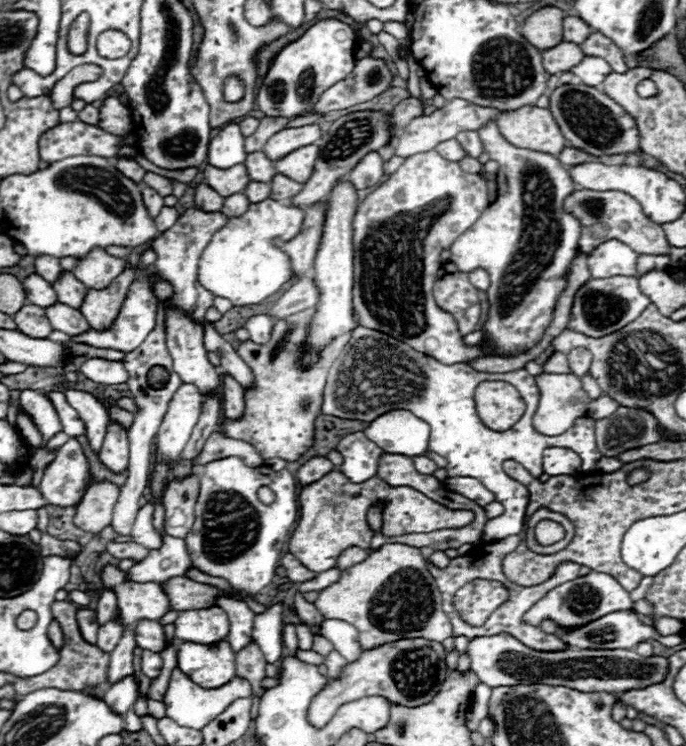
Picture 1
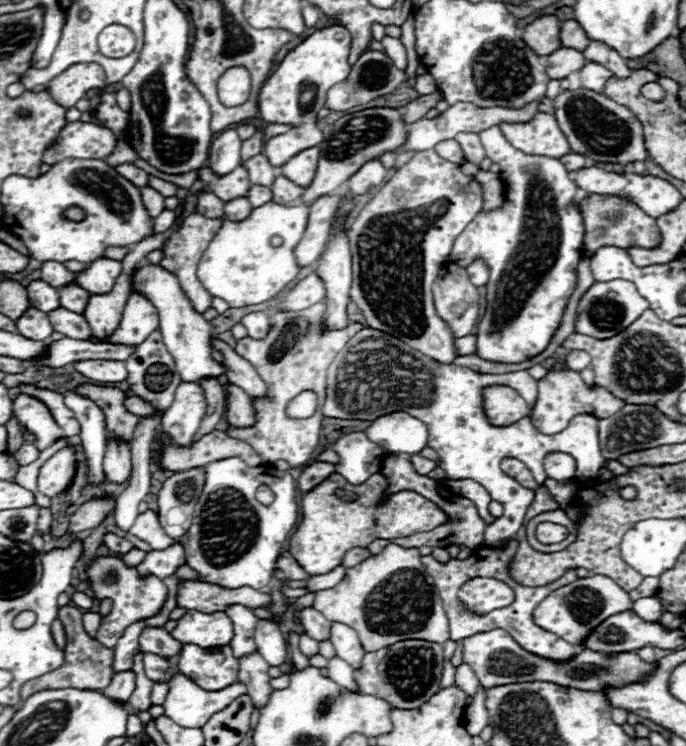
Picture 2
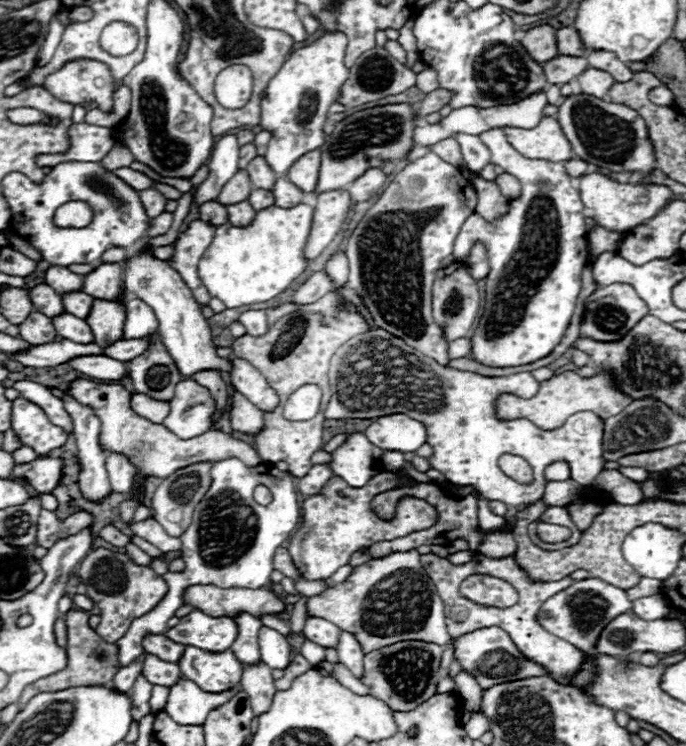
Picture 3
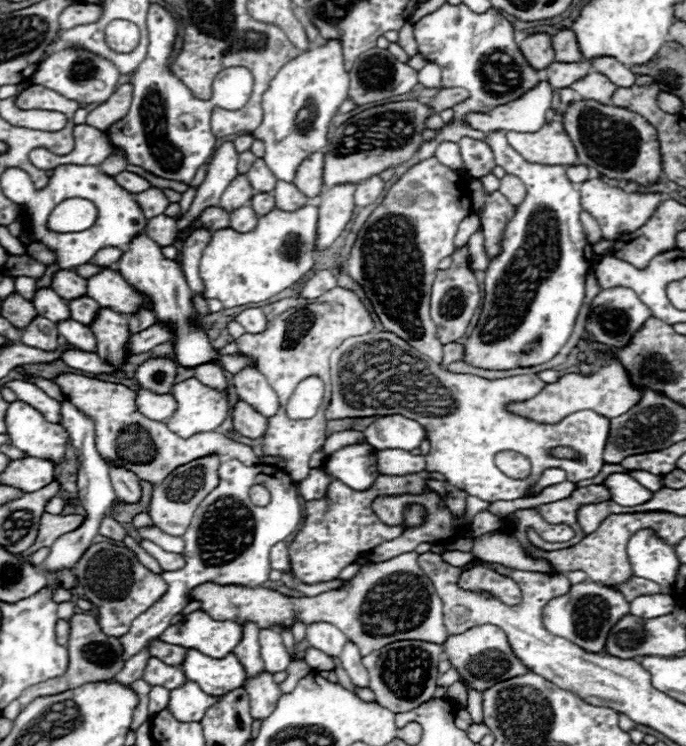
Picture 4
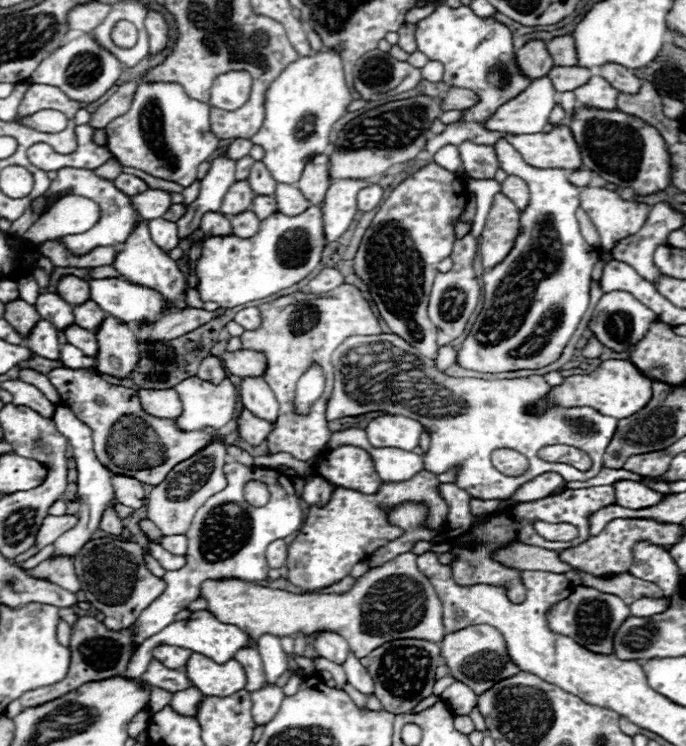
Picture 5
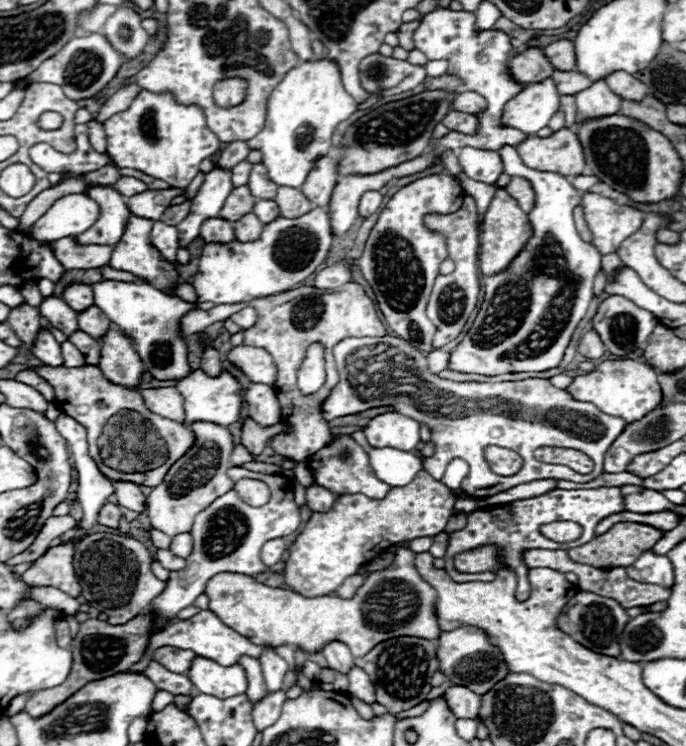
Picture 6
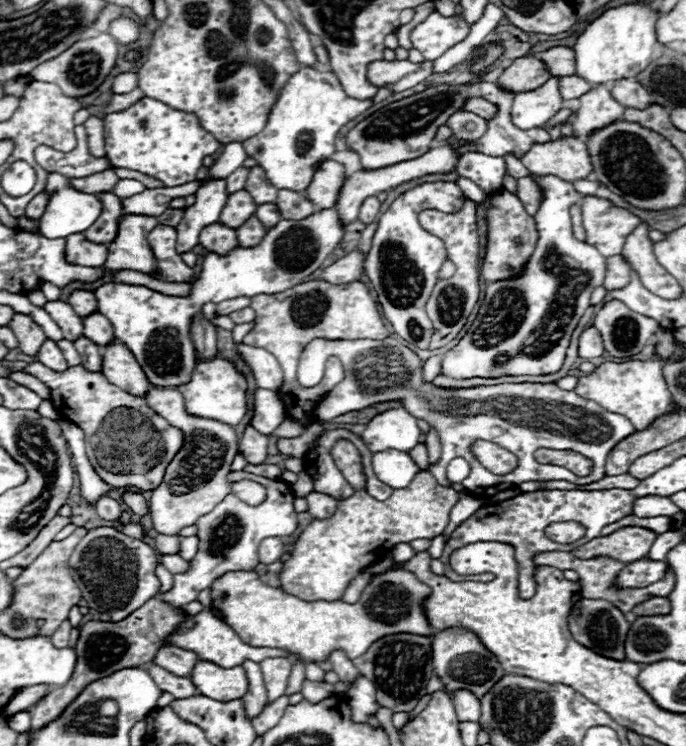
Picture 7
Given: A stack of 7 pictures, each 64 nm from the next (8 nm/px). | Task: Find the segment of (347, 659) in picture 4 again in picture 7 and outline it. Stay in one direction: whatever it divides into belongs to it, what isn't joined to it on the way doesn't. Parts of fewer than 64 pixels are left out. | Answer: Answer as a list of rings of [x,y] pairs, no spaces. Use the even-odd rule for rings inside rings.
[[[360,676],[354,682],[354,686],[346,692],[346,696],[352,710],[352,720],[358,724],[366,724],[368,716],[376,714],[380,708],[380,704],[376,702],[374,684],[370,684],[370,680],[366,680],[364,676]]]

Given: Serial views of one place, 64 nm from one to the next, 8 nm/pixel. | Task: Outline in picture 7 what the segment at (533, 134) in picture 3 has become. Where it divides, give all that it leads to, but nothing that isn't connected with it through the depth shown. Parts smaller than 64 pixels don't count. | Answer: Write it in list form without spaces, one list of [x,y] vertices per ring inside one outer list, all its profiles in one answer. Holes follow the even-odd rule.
[[[574,136],[560,138],[558,142],[534,144],[532,150],[526,156],[522,156],[522,164],[526,168],[530,168],[530,172],[536,174],[536,176],[558,176],[560,180],[566,180],[566,182],[586,180],[594,172],[586,144],[582,140],[578,140],[578,138],[574,138]]]

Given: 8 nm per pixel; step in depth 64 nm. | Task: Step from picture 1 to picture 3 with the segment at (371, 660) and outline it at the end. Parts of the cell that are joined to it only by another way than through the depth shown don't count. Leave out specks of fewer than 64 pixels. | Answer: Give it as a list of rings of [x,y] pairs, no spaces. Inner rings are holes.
[[[406,640],[402,644],[390,644],[390,648],[380,648],[378,652],[370,652],[364,656],[364,678],[362,682],[370,688],[370,695],[382,700],[394,712],[408,712],[414,710],[418,704],[426,702],[436,694],[436,686],[442,678],[440,658],[444,648],[438,644],[424,644],[420,640]]]

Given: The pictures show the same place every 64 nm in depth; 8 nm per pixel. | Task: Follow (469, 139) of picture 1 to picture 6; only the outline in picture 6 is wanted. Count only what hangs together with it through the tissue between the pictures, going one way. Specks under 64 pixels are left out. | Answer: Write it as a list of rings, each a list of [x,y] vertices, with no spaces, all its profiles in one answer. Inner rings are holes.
[[[470,146],[458,152],[458,164],[468,178],[484,184],[496,184],[498,176],[504,172],[498,152],[486,152]]]

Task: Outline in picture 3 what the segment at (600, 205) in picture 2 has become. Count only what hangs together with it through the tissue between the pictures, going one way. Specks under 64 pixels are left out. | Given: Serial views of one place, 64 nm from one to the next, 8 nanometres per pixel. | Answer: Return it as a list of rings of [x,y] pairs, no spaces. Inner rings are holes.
[[[598,226],[594,232],[588,234],[588,248],[590,248],[590,254],[592,256],[598,256],[602,252],[608,252],[608,250],[616,250],[622,242],[624,234],[614,234],[614,232],[606,232],[602,226]]]

